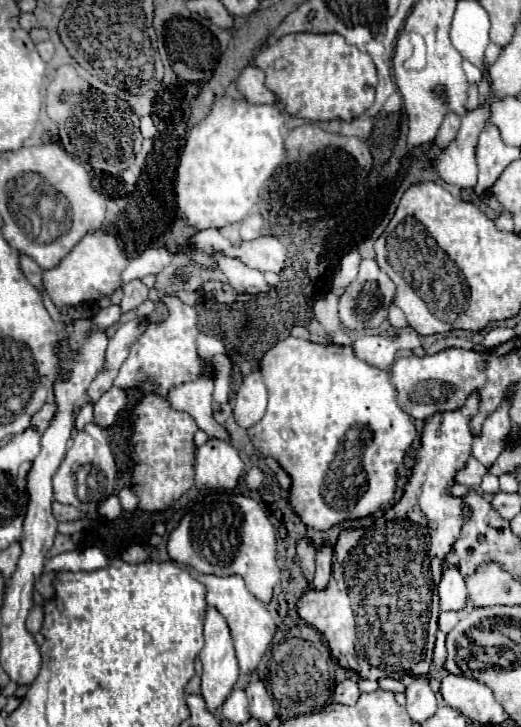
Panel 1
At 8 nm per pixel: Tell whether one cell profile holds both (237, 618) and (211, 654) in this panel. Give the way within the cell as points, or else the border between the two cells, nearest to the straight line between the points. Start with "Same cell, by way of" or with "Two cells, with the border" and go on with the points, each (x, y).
Two cells, with the border (208, 606), (212, 605), (216, 608), (228, 623), (241, 675)

